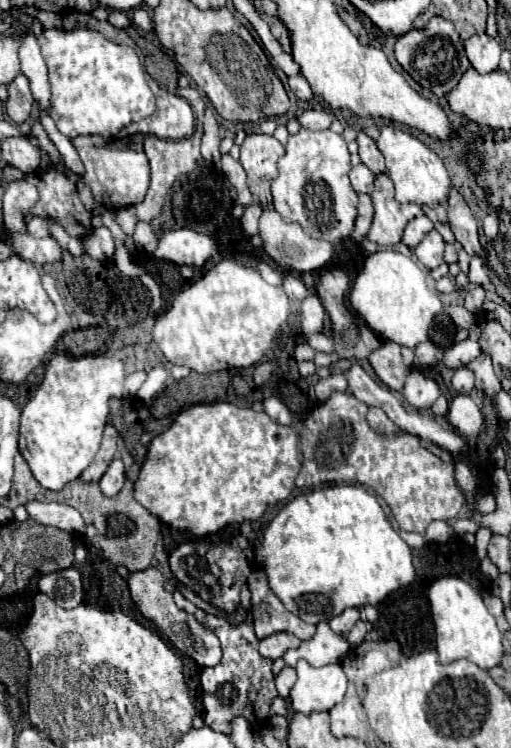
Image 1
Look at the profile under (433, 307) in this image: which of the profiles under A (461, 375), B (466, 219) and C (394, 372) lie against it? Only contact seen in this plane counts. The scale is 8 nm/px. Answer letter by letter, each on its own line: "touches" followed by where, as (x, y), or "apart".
A: apart
B: apart
C: touches (393, 342)

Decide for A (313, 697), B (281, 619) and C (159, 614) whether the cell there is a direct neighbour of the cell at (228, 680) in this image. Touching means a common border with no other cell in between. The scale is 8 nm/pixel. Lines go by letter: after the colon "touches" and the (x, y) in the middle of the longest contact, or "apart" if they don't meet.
A: touches (289, 705)
B: touches (254, 626)
C: touches (204, 626)

